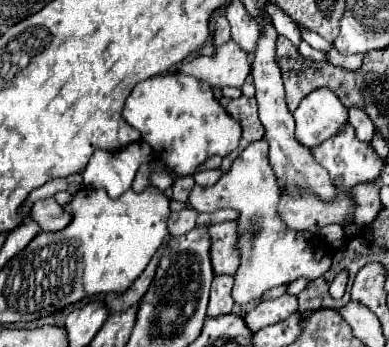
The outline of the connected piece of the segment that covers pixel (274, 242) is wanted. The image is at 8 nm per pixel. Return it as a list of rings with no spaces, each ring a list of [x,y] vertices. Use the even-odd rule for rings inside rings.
[[[259,139],[247,145],[245,151],[233,161],[231,169],[221,175],[221,179],[211,187],[195,185],[189,195],[189,205],[205,213],[207,209],[219,207],[233,207],[239,209],[239,251],[241,251],[241,265],[235,273],[233,285],[233,299],[239,305],[257,301],[263,297],[265,291],[271,287],[291,283],[297,277],[317,279],[321,277],[329,265],[331,255],[319,239],[309,239],[309,235],[295,233],[283,225],[277,213],[277,199],[279,199],[279,185],[273,173],[273,167],[267,159],[267,141]]]

